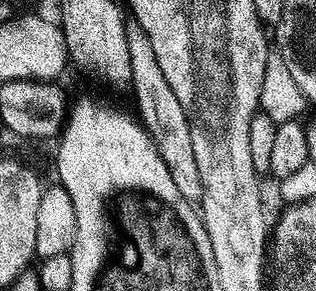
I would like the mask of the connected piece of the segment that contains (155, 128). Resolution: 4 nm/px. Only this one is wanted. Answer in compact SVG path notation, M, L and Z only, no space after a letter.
M132 24L128 27L128 43L130 44L130 68L132 69L130 90L136 93L136 106L140 109L139 121L154 140L162 160L166 160L166 168L170 168L170 177L174 179L178 192L182 192L184 199L190 203L203 203L202 172L198 172L198 159L194 157L194 140L190 132L190 120L186 120L186 112L182 108L182 103L178 101L178 96L174 96L174 88L170 88L166 75L163 74L158 64L158 55L150 45L150 36L146 36L146 32L142 32L140 26Z

